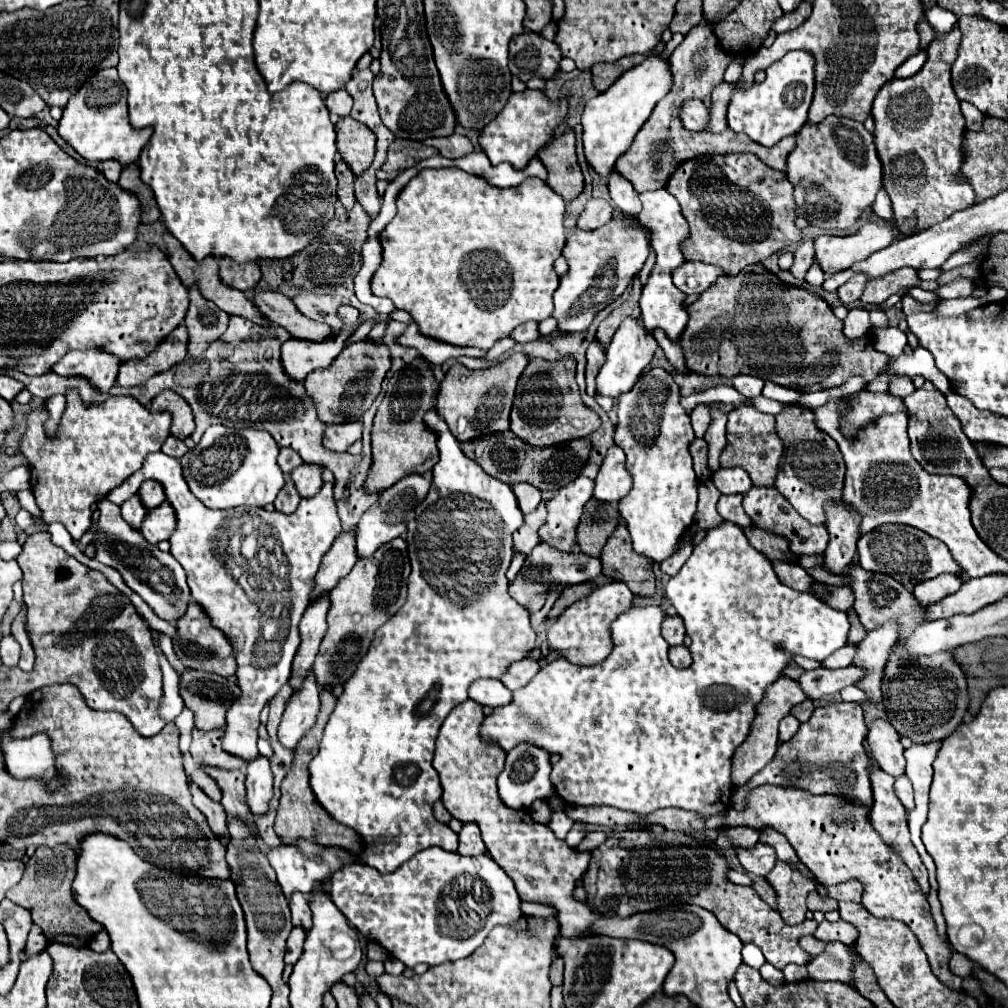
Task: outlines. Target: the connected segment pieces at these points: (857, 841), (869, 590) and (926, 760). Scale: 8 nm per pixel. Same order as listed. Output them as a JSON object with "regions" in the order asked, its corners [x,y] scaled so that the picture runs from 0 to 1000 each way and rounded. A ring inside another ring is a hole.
{"regions":[[[[755,779],[745,785],[741,791],[741,803],[729,805],[719,803],[717,807],[697,813],[691,811],[691,807],[678,805],[678,803],[652,803],[644,809],[632,809],[608,801],[572,801],[563,799],[561,807],[568,814],[598,818],[604,822],[614,822],[620,818],[636,818],[636,820],[648,820],[656,818],[664,824],[676,824],[676,826],[689,826],[697,822],[715,822],[717,818],[731,820],[747,820],[751,824],[757,824],[761,820],[777,826],[785,840],[789,842],[791,850],[797,858],[801,858],[813,876],[824,880],[830,876],[838,876],[844,872],[850,872],[856,878],[856,900],[874,912],[890,912],[896,914],[912,932],[916,943],[920,945],[922,957],[928,965],[928,969],[941,981],[953,983],[955,971],[949,969],[941,961],[941,949],[943,949],[943,938],[939,932],[936,932],[930,922],[928,914],[922,906],[920,890],[914,886],[914,880],[910,878],[906,866],[900,862],[900,858],[894,854],[894,850],[872,830],[872,826],[864,820],[862,803],[854,803],[848,795],[842,795],[838,791],[824,791],[824,789],[807,789],[797,783],[787,781],[769,781],[769,779]]],[[[846,561],[842,564],[842,570],[846,572],[844,584],[848,586],[848,606],[858,624],[864,626],[864,624],[876,620],[878,616],[890,616],[892,618],[892,622],[890,622],[892,634],[896,636],[898,632],[902,632],[902,628],[906,628],[906,624],[910,624],[910,620],[916,620],[920,616],[916,602],[910,600],[908,592],[886,572],[876,570],[876,568],[862,568],[862,566],[854,564],[852,561]]],[[[926,735],[922,739],[910,739],[906,737],[902,743],[898,743],[898,753],[900,753],[900,763],[898,769],[904,773],[906,783],[908,783],[908,803],[902,807],[902,824],[904,824],[904,834],[910,840],[910,846],[914,848],[914,854],[918,856],[922,864],[922,876],[928,882],[928,858],[922,852],[922,846],[918,844],[918,838],[914,834],[914,820],[920,813],[920,799],[922,799],[922,781],[924,781],[924,771],[926,771],[926,755],[934,743],[934,735]]]]}

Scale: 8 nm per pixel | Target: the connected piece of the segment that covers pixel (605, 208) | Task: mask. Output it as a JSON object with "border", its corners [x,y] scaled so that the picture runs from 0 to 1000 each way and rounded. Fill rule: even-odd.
{"border":[[[584,197],[572,217],[572,225],[580,229],[588,229],[600,223],[600,219],[604,219],[606,215],[608,215],[608,207],[600,197]]]}

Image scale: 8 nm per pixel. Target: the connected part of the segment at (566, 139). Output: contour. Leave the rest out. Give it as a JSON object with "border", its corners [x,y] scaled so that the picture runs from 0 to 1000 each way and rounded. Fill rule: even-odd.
{"border":[[[563,128],[559,134],[545,140],[545,144],[535,148],[533,156],[545,170],[543,184],[561,199],[570,197],[578,189],[578,172],[572,162],[568,128]]]}

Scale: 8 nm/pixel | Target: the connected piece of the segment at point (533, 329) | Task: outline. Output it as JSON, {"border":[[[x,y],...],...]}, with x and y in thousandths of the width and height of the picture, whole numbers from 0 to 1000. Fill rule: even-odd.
{"border":[[[531,318],[519,320],[517,324],[513,324],[513,326],[507,330],[507,334],[509,334],[511,338],[529,338],[529,336],[533,336],[533,334],[535,334],[535,330],[533,330],[533,320],[531,320]]]}

